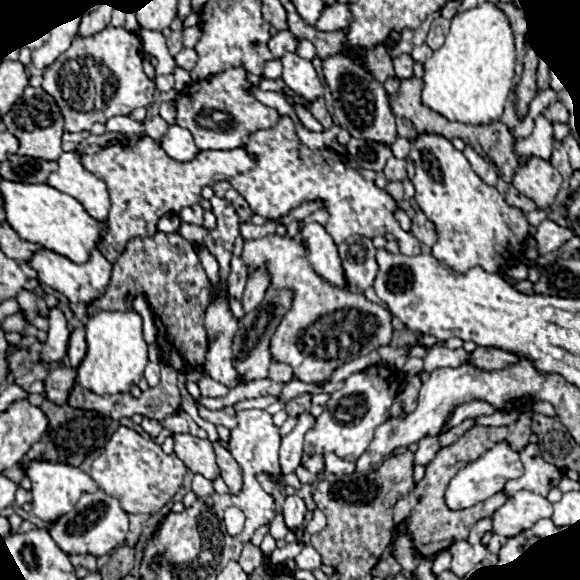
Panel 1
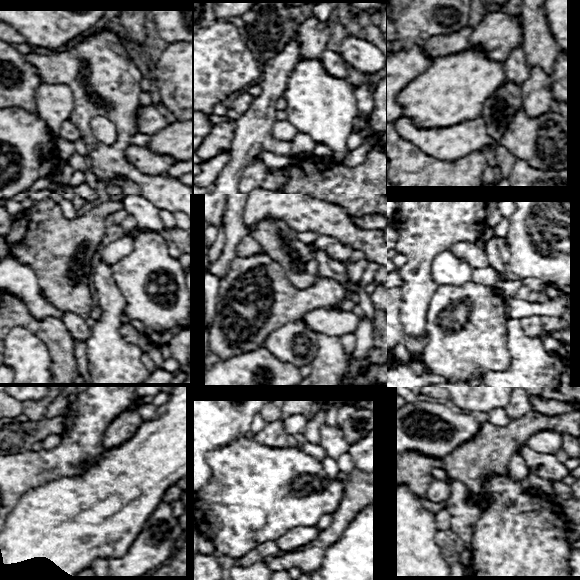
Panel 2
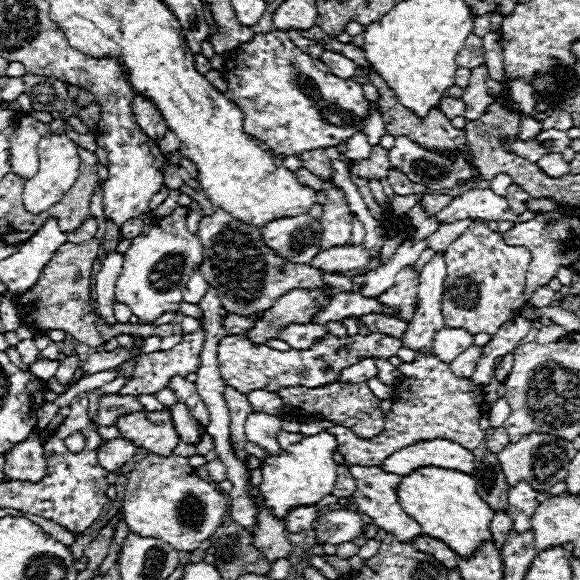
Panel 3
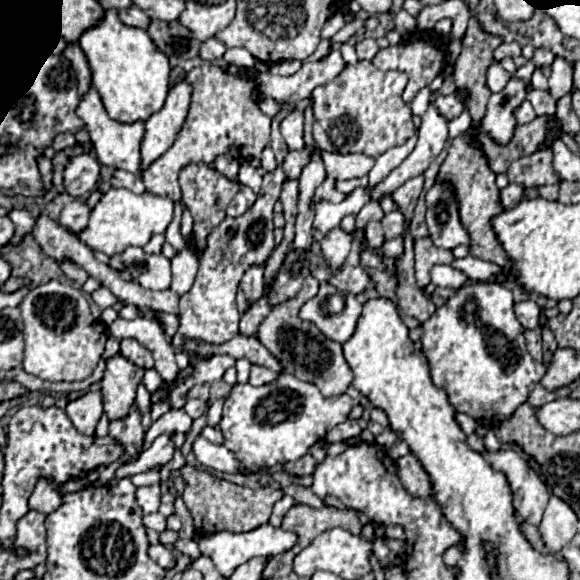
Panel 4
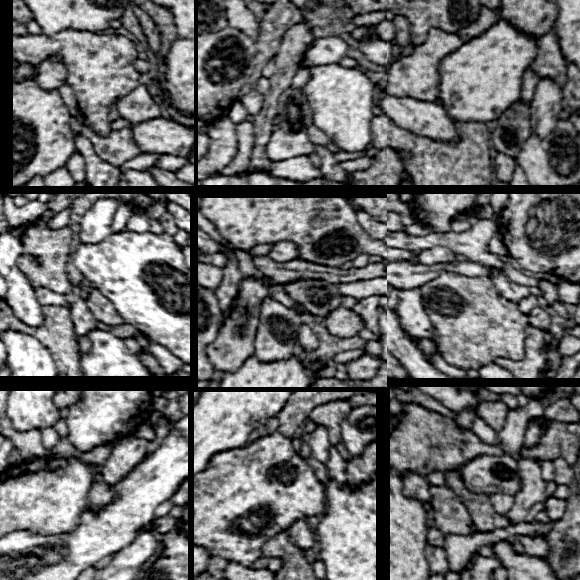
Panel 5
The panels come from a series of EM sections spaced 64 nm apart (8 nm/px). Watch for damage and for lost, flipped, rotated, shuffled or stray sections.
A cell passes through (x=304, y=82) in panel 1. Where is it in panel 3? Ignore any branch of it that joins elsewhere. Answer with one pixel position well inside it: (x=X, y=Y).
(x=484, y=203)

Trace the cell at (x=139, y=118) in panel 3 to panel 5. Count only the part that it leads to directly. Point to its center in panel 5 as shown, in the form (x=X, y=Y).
(x=126, y=455)

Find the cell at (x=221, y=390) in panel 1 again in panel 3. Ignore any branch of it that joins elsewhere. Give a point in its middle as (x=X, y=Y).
(x=238, y=401)

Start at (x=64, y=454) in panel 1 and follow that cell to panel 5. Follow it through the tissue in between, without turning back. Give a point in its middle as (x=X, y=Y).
(x=280, y=16)

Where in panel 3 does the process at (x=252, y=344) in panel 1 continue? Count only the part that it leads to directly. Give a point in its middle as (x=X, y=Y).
(x=301, y=305)

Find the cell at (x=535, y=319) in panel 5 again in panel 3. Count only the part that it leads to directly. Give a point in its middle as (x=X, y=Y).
(x=542, y=297)

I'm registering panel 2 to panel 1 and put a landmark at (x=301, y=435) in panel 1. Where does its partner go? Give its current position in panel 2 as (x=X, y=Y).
(x=159, y=233)

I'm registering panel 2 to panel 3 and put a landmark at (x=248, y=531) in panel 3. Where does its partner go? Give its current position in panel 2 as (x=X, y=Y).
(x=284, y=48)

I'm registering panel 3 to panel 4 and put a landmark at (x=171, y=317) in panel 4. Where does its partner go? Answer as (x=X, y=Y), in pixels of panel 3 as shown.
(x=224, y=396)

